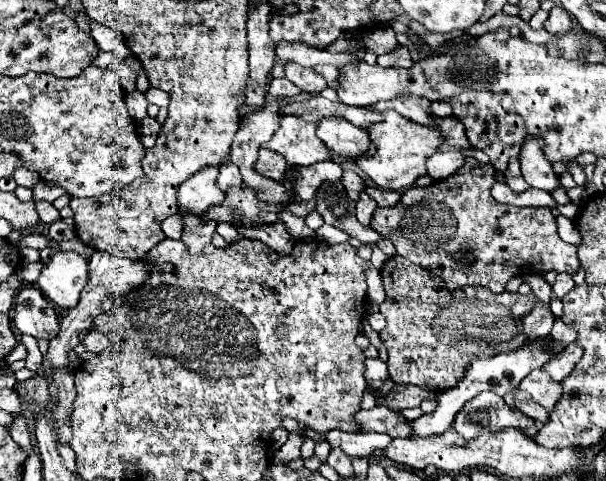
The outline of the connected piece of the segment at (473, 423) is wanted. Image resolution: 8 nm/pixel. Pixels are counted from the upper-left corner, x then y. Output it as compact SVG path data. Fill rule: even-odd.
M481 392L473 400L465 404L465 408L455 416L453 428L461 436L475 438L481 428L489 430L503 430L503 428L519 428L525 430L533 426L533 418L525 416L523 412L509 408L501 396L493 392Z

